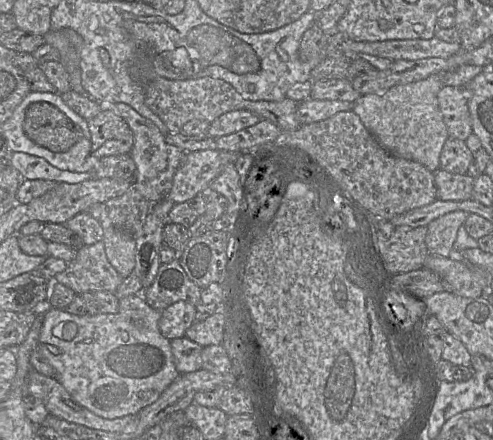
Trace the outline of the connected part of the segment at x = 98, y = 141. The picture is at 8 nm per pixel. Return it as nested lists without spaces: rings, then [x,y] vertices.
[[[103,107],[99,114],[88,120],[93,156],[130,154],[134,136],[128,124],[111,108]]]

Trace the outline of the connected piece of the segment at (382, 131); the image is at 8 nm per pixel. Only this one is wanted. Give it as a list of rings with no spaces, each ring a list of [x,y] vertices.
[[[432,74],[416,82],[396,85],[384,94],[362,95],[354,102],[352,111],[390,155],[418,162],[435,172],[440,168],[440,154],[449,137],[437,99],[443,75]]]

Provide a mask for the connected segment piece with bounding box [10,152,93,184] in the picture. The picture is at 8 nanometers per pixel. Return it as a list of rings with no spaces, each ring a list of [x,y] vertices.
[[[10,152],[15,172],[24,180],[47,180],[56,183],[77,184],[93,178],[93,172],[70,172],[50,165],[40,157],[23,152]]]

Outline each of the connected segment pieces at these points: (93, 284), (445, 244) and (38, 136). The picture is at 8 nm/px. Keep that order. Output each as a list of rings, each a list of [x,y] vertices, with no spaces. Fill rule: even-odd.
[[[100,241],[80,247],[74,260],[67,264],[64,271],[55,275],[54,281],[75,294],[90,291],[115,293],[123,278],[109,263],[104,244]]]
[[[461,210],[452,211],[432,220],[426,226],[425,243],[429,254],[462,259],[460,253],[454,253],[453,245],[458,229],[465,223],[467,215]]]
[[[46,103],[28,106],[24,132],[32,143],[53,153],[67,152],[83,138],[76,124],[54,105]]]

